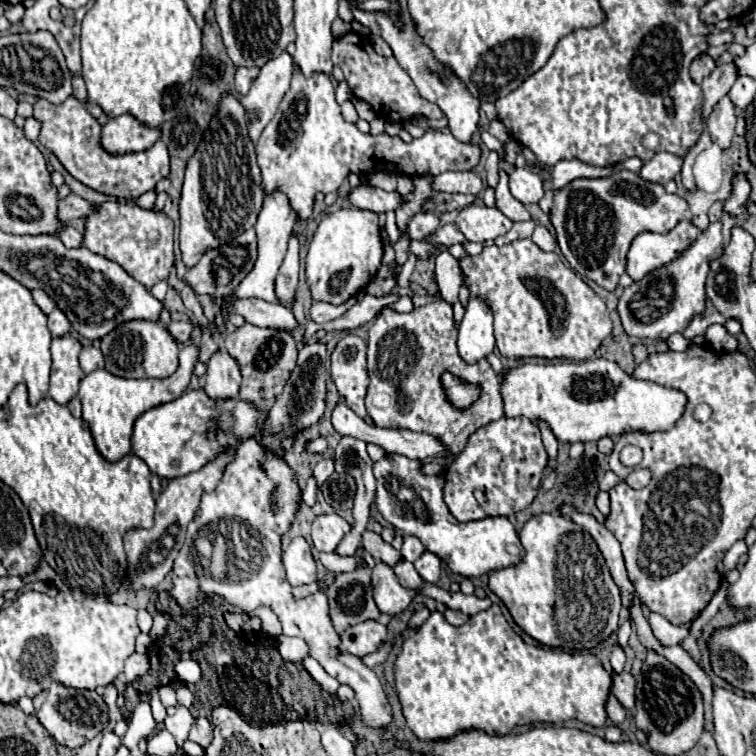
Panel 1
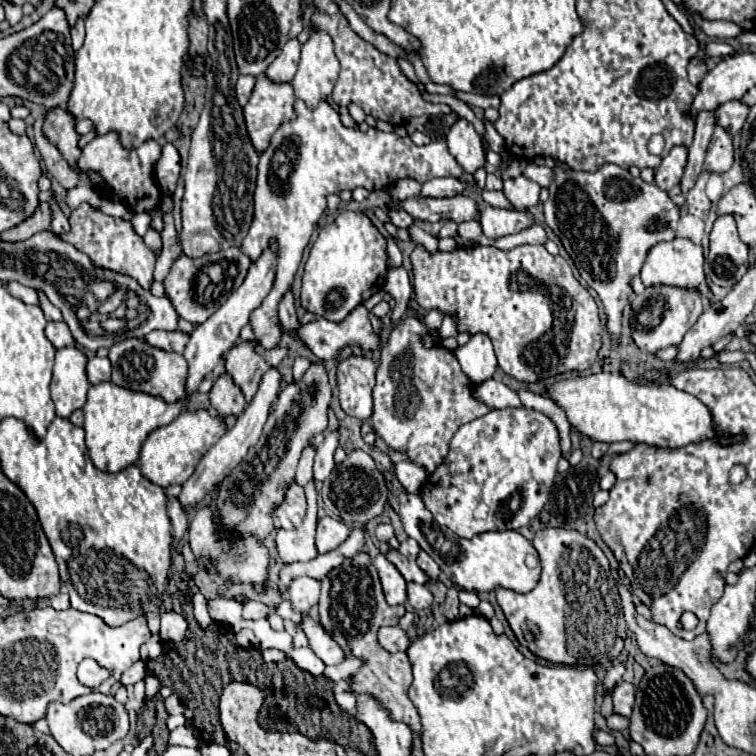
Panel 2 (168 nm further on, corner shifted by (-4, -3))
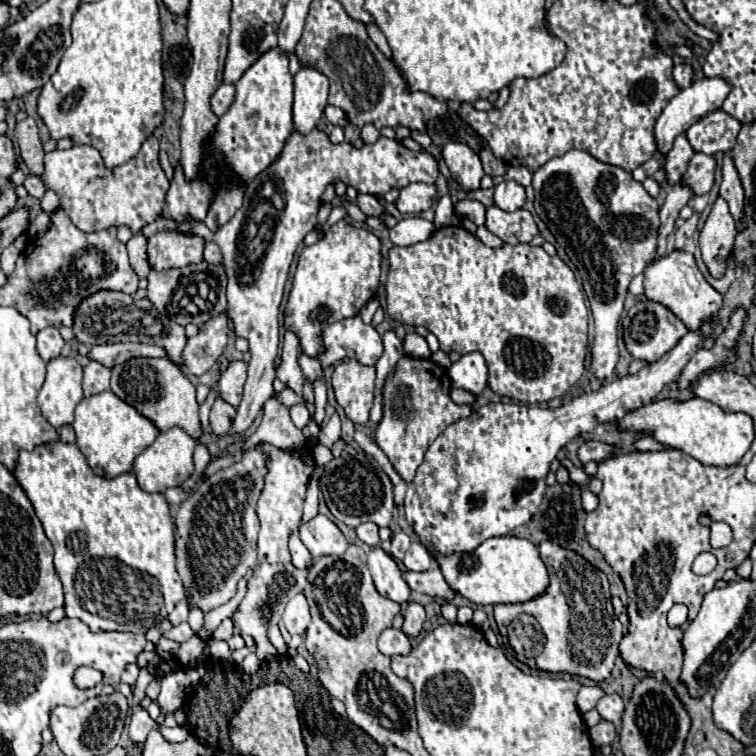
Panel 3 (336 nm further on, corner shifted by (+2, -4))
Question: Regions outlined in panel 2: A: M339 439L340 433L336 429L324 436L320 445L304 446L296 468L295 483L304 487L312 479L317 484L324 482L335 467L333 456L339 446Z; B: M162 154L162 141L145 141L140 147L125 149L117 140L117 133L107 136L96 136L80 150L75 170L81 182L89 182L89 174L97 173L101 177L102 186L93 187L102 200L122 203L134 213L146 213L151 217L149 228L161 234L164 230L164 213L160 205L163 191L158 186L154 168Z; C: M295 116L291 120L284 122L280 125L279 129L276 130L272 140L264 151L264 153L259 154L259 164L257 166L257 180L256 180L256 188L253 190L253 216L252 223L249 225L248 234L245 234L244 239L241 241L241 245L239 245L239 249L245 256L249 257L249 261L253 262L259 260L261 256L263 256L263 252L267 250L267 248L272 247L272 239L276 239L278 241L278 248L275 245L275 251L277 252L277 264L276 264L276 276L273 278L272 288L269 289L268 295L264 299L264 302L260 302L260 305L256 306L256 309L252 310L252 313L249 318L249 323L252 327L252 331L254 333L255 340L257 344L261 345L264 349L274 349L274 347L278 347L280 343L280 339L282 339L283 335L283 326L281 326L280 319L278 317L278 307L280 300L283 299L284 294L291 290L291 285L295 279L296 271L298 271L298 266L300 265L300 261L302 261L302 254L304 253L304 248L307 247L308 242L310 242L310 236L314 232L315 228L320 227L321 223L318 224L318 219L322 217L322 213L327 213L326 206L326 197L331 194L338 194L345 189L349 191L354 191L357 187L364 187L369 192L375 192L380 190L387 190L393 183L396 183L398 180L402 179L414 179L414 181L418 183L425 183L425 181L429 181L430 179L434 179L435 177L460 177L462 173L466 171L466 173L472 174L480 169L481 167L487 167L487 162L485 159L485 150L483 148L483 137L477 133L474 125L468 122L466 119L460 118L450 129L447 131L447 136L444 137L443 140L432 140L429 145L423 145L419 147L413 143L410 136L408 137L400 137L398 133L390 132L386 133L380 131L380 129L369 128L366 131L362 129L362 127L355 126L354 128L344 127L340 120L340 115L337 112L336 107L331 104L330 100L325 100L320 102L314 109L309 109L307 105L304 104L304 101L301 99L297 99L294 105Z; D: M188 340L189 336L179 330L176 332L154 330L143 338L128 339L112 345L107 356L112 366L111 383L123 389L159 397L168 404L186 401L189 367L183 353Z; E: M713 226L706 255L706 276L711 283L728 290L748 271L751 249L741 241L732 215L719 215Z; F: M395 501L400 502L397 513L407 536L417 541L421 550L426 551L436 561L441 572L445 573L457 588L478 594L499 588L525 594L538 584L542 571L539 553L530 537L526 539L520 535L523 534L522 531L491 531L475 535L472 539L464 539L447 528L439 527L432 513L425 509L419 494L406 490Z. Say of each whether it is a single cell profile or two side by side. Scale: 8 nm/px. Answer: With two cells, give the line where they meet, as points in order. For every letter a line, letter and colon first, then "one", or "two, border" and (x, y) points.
A: two, border (317, 446), (314, 449), (315, 453), (312, 464), (313, 478)
B: one
C: two, border (444, 139), (449, 153), (464, 171)
D: two, border (142, 340), (164, 351), (182, 354)
E: one
F: one

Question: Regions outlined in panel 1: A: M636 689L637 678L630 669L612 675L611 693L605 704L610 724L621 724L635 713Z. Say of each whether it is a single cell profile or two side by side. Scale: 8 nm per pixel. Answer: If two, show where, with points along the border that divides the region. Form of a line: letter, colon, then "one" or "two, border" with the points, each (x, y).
A: two, border (610, 693), (619, 703), (629, 714)

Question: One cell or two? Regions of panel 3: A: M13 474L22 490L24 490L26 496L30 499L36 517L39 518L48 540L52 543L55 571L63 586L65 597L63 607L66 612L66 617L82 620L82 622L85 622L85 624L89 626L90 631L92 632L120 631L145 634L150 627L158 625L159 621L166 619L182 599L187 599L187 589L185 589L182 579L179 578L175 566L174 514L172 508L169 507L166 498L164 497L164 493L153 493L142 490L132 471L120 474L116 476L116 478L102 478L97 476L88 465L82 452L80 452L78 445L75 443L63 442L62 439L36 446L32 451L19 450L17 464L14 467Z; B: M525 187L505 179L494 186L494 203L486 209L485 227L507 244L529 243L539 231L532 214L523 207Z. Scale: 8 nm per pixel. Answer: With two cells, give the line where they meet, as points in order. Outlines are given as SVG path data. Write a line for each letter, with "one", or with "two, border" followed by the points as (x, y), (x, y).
A: one
B: two, border (494, 205), (506, 211), (513, 211), (522, 207)

